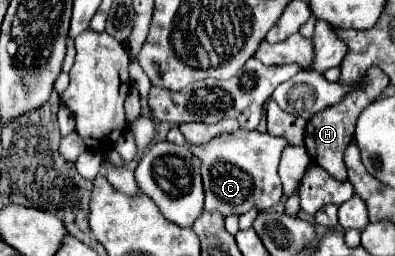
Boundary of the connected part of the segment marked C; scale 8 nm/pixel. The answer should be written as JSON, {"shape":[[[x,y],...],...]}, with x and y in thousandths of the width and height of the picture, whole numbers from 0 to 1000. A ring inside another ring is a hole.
{"shape":[[[433,496],[433,512],[423,520],[423,551],[468,566],[489,605],[504,613],[524,824],[554,824],[565,848],[580,848],[580,840],[625,832],[630,816],[671,824],[711,785],[716,738],[711,738],[701,645],[706,645],[711,590],[727,566],[716,535],[605,504],[595,520],[549,527],[529,559],[489,566],[468,551],[453,496]]]}

